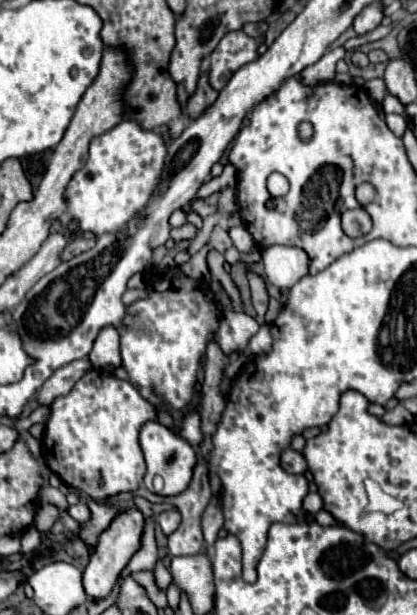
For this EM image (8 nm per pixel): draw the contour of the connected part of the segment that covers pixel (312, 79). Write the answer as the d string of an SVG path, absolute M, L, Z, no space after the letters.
M335 47L331 51L327 51L317 63L305 67L301 71L301 81L305 81L305 85L319 85L319 83L329 83L335 77L335 63L339 59L345 57L345 49L343 47Z

